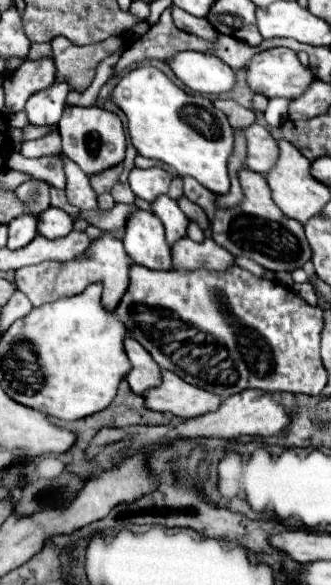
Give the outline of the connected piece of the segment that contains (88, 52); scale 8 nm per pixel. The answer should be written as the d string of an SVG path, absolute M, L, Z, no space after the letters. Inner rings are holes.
M59 35L51 41L51 45L57 67L57 81L65 81L75 91L83 91L91 85L97 65L123 49L127 43L123 35L113 35L107 37L103 43L75 45L69 39L63 39L63 35Z

